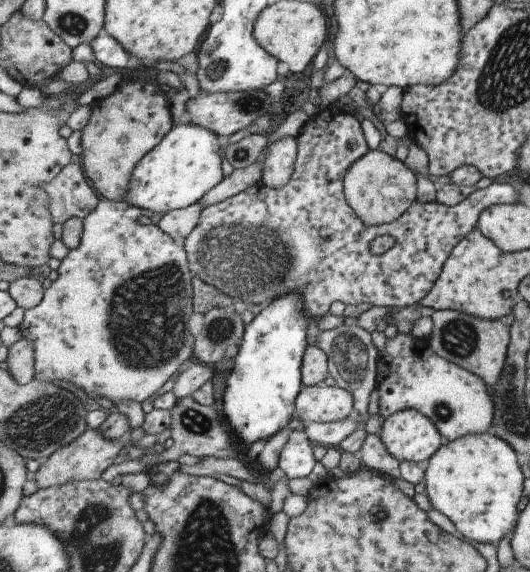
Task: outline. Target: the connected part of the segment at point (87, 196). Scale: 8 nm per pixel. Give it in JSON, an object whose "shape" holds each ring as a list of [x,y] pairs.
{"shape":[[[68,163],[45,184],[51,223],[61,225],[69,218],[82,218],[97,207],[99,196],[77,163]]]}

